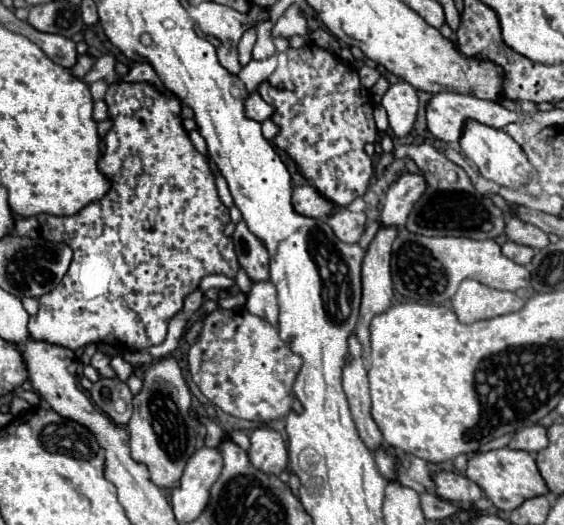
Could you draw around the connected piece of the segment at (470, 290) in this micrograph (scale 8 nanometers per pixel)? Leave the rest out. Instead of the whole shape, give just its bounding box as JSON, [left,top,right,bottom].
[451,278,525,324]

